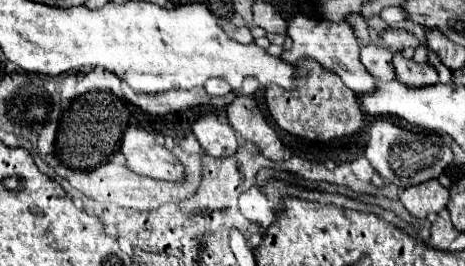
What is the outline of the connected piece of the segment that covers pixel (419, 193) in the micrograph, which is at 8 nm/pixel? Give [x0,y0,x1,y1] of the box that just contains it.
[399,179,449,219]

